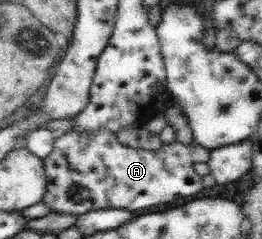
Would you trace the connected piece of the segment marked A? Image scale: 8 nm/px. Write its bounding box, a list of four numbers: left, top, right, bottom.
[40,129,210,215]

